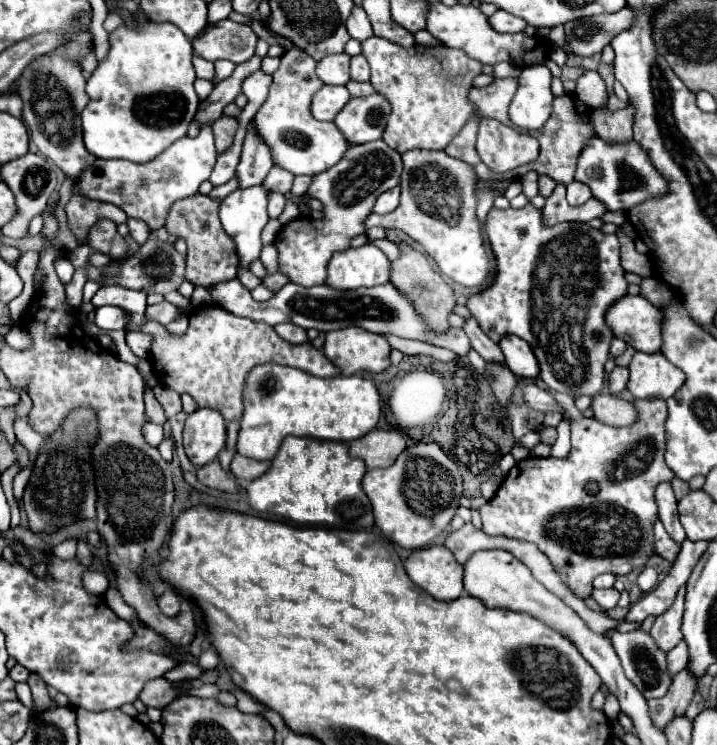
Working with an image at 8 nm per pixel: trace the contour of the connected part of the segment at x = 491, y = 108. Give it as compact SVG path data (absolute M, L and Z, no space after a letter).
M495 78L489 86L471 90L471 102L481 110L481 114L487 118L497 118L499 122L505 124L509 124L507 108L511 96L513 96L513 78L507 80Z

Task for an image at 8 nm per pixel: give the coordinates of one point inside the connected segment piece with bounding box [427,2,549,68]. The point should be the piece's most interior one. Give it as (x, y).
(466, 27)

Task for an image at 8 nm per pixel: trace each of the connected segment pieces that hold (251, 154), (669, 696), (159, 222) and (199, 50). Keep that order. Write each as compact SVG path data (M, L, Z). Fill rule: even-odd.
M253 120L247 126L247 136L241 152L241 162L237 166L237 178L241 188L257 186L265 180L267 172L273 168L273 154L271 146L255 132Z
M689 666L677 672L669 692L663 698L655 698L647 702L655 724L659 724L659 728L665 728L671 718L683 714L693 698L695 688L697 688L697 676L689 670Z
M207 124L201 128L197 138L185 136L183 140L177 140L171 144L171 148L147 164L131 164L129 160L95 160L95 164L79 176L77 188L83 196L117 204L127 212L127 216L141 218L149 224L151 230L159 230L165 222L167 208L175 200L195 194L199 184L211 176L215 160L217 152L213 130L211 124Z
M227 18L209 26L191 44L193 52L205 60L215 62L225 58L233 64L241 64L255 54L257 34L249 24L239 24Z

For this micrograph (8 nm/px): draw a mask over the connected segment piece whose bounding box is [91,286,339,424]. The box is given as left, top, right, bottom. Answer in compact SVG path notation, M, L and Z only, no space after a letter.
M105 286L95 292L91 302L97 308L103 304L121 308L129 316L125 330L149 334L153 338L149 352L151 352L153 368L157 370L155 372L157 380L179 394L183 392L191 394L199 408L213 408L221 412L227 424L243 416L245 376L251 368L259 364L273 362L273 364L293 366L317 378L331 378L339 374L339 370L313 346L293 346L283 338L279 338L273 326L231 314L229 310L219 308L217 304L195 308L189 316L189 328L185 330L185 334L173 334L167 330L167 326L147 316L145 298L147 294L143 292L127 290L121 286Z

